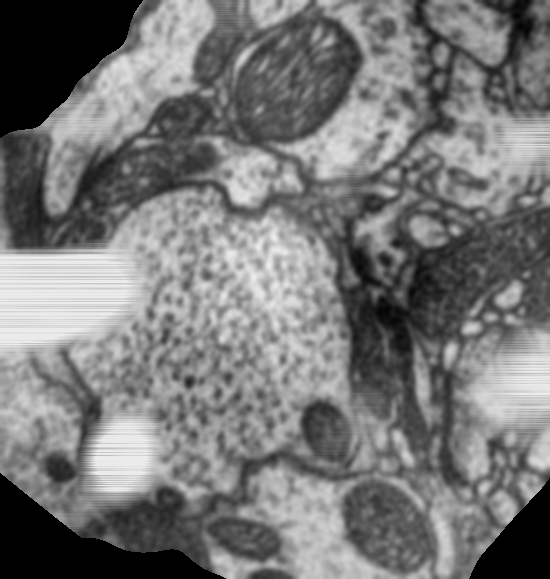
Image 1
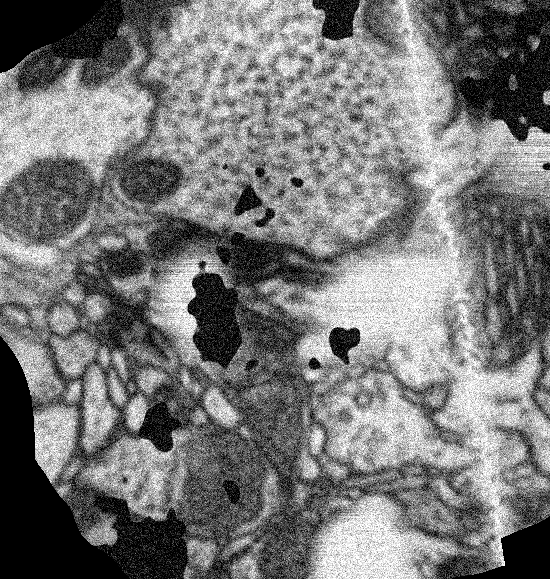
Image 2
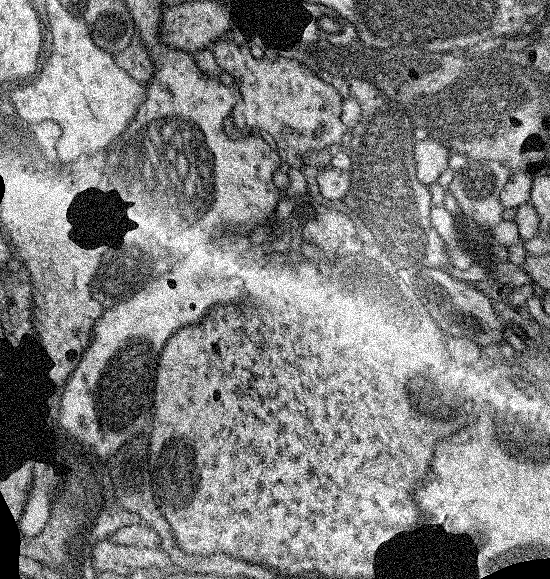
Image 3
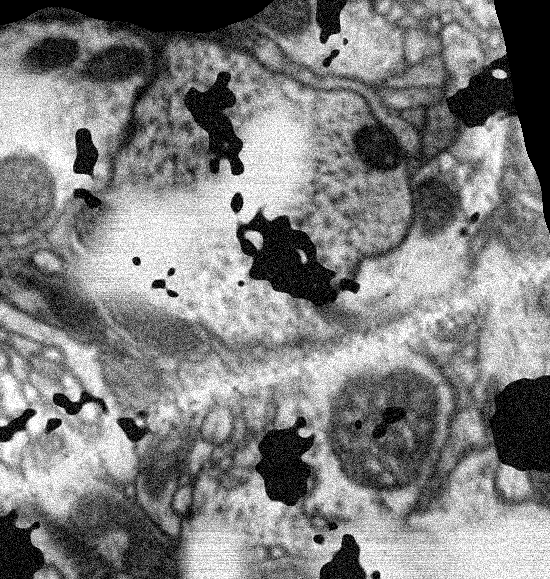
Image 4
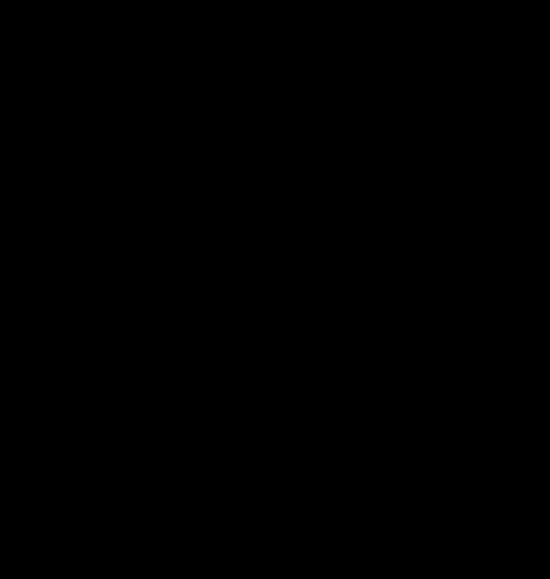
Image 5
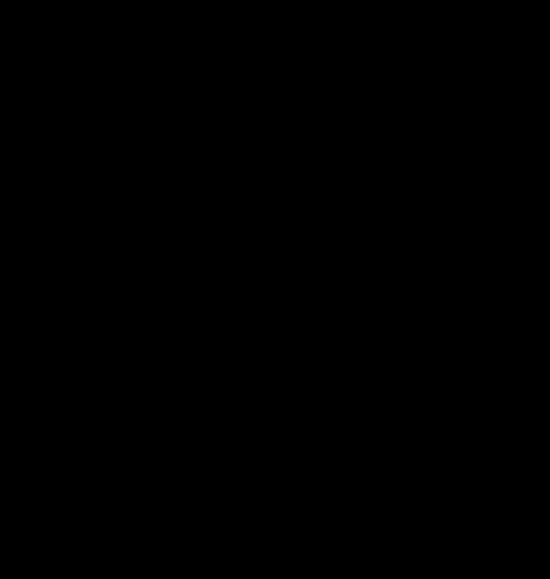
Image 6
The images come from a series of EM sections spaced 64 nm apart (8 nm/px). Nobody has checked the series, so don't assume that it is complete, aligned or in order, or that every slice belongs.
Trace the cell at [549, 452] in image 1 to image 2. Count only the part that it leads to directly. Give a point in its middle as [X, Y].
[99, 423]

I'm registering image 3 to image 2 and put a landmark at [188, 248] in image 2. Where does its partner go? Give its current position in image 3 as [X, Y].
[394, 304]

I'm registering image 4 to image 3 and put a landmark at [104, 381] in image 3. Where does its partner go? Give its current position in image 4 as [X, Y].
[453, 218]

